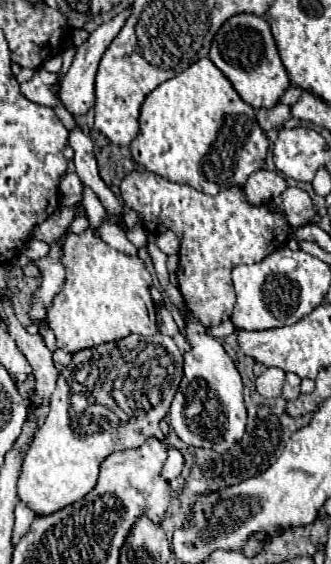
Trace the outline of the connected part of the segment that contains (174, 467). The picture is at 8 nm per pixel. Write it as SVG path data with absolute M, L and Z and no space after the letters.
M169 447L167 453L169 453L169 457L167 457L167 461L165 461L165 467L163 467L161 475L163 475L163 477L167 475L169 481L171 481L171 479L175 479L175 477L181 473L181 469L183 469L183 455L181 455L177 449L173 449L173 447Z

